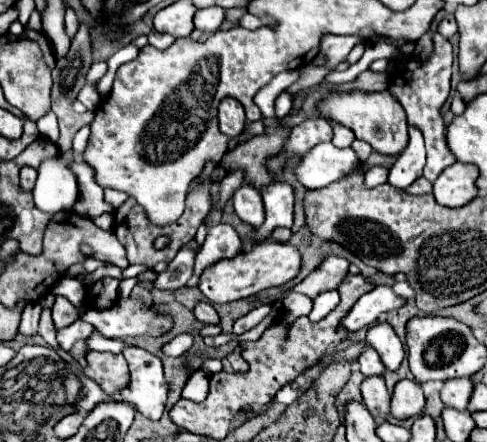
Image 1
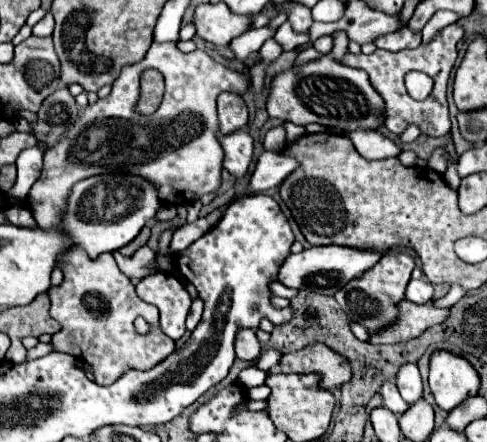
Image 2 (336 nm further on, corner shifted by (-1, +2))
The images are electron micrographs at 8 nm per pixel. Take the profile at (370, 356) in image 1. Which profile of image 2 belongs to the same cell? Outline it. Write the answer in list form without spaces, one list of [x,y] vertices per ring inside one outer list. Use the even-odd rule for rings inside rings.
[[[385,382],[383,384],[381,396],[383,396],[383,406],[387,410],[391,410],[393,414],[397,414],[397,416],[401,416],[409,408],[409,404],[401,398],[401,394],[397,392],[397,386],[393,382]]]

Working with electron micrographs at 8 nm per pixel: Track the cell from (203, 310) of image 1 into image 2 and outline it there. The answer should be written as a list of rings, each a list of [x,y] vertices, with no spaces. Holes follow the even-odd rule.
[[[241,330],[237,334],[235,352],[237,352],[237,358],[247,360],[247,362],[255,362],[259,358],[261,344],[259,344],[259,340],[255,336],[255,330]]]

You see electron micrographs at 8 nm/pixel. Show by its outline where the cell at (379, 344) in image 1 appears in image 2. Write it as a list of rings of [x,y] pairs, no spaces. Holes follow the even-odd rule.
[[[403,364],[397,372],[397,380],[395,380],[401,396],[409,402],[415,404],[417,400],[423,398],[423,382],[421,382],[421,374],[419,368],[415,364]]]

